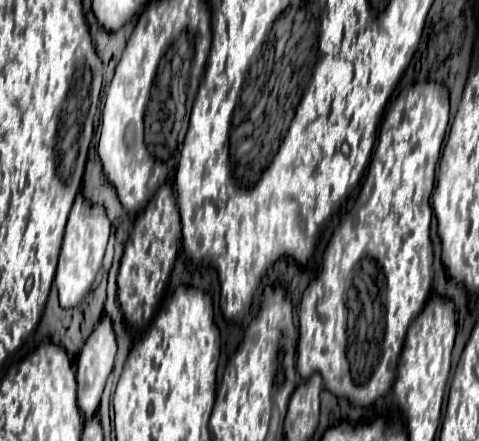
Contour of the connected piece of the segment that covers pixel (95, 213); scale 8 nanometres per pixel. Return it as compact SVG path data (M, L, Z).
M78 193L74 199L74 205L70 209L70 215L68 215L64 243L62 243L62 251L60 251L58 269L56 269L56 287L58 287L62 307L78 305L90 291L90 285L94 283L94 277L102 265L108 235L110 235L110 221L108 221L106 209L102 205L86 201L84 195Z

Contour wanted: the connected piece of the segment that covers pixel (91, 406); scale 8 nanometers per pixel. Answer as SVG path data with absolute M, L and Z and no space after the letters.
M104 313L90 337L86 339L76 361L78 407L86 419L90 419L98 409L106 377L114 365L114 355L116 335L110 317Z

